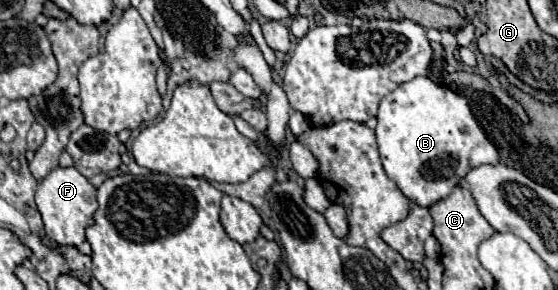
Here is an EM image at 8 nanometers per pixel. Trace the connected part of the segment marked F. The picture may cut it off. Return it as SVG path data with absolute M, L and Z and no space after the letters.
M72 166L72 168L54 168L36 190L36 206L44 220L46 236L58 246L80 246L84 238L84 230L94 224L94 212L98 210L96 188Z

